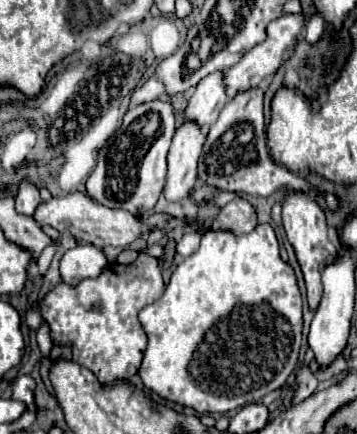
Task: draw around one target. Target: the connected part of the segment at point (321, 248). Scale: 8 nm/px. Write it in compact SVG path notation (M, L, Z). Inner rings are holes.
M289 193L287 201L283 203L283 227L285 227L289 243L295 249L297 261L299 261L303 277L305 277L309 309L315 311L321 301L321 271L337 259L337 247L327 237L325 213L317 205L317 201L311 193Z

